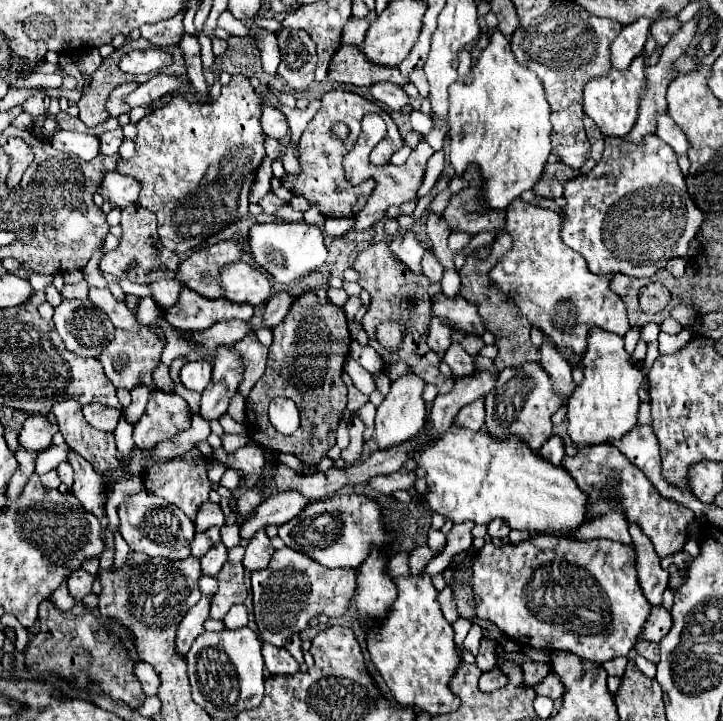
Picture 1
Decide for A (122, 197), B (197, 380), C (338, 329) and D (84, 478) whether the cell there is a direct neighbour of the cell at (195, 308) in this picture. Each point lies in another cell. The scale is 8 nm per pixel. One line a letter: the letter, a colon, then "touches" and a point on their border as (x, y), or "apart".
A: apart
B: apart
C: apart
D: apart

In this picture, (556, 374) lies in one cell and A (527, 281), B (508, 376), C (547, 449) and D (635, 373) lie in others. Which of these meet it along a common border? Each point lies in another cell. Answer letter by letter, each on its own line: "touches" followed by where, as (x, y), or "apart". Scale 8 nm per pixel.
A: touches (550, 338)
B: touches (552, 382)
C: apart
D: touches (572, 393)

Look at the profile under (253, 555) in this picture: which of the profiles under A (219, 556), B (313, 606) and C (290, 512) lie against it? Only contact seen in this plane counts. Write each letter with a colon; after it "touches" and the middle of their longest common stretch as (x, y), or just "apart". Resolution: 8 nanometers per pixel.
A: apart
B: touches (269, 563)
C: touches (255, 533)

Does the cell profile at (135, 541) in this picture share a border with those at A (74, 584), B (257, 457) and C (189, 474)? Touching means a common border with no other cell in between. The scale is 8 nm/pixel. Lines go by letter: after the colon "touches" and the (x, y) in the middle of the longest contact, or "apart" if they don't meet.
A: apart
B: apart
C: touches (170, 502)

